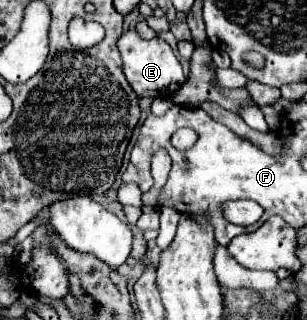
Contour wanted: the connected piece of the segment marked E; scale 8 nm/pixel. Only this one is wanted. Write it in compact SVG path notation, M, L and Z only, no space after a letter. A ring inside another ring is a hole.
M128 30L120 36L120 58L122 58L122 68L126 74L126 80L130 82L132 90L136 92L138 98L166 98L172 96L176 90L180 90L186 82L186 74L174 56L170 44L162 38L152 38L152 40L142 40L134 30Z

